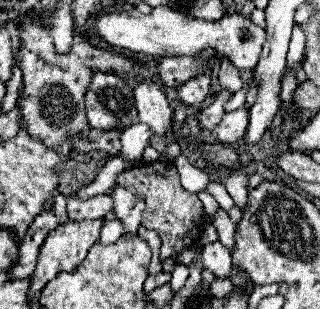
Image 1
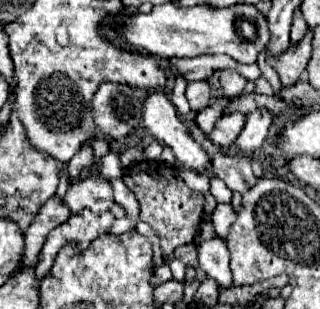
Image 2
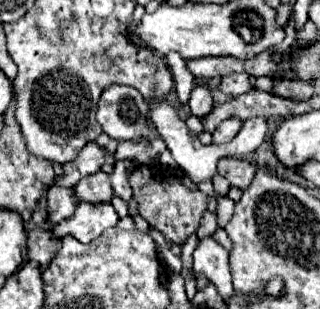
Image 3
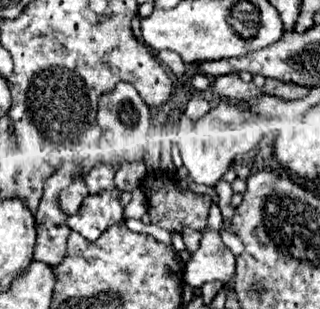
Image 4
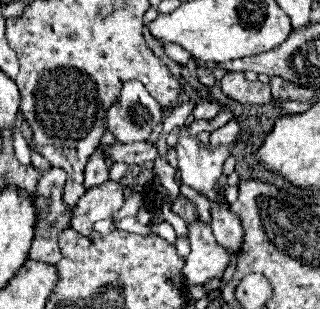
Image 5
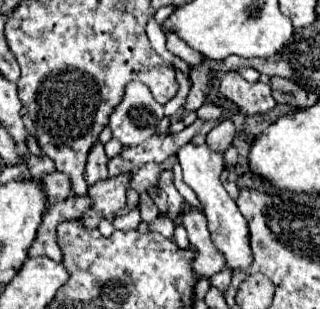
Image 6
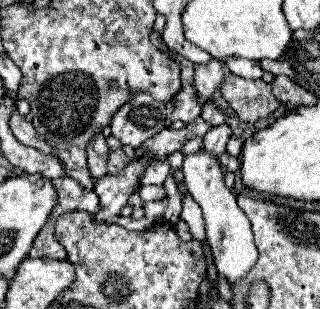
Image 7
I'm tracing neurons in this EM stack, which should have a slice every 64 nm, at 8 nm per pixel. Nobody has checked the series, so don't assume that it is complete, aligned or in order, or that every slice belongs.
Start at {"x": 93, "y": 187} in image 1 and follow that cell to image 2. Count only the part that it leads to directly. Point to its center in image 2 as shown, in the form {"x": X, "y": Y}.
{"x": 110, "y": 169}

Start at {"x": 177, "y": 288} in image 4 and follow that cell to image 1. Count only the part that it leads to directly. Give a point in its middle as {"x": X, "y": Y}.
{"x": 107, "y": 289}

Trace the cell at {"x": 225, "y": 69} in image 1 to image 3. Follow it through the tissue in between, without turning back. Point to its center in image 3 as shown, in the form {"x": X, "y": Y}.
{"x": 233, "y": 85}

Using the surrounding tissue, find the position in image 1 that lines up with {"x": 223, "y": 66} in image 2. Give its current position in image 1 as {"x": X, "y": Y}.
{"x": 223, "y": 66}

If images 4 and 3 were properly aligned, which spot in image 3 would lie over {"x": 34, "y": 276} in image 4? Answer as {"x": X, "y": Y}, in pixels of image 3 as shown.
{"x": 28, "y": 276}

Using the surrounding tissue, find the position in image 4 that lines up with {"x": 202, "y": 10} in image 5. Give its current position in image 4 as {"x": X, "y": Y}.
{"x": 196, "y": 10}

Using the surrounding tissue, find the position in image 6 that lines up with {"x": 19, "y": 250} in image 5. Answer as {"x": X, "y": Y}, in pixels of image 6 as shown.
{"x": 19, "y": 250}

